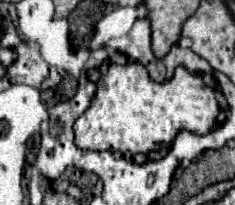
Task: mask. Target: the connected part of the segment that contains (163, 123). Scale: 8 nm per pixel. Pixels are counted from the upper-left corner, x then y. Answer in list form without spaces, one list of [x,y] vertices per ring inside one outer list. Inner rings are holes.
[[[138,62],[126,66],[110,64],[108,72],[96,82],[96,96],[90,108],[76,120],[76,146],[84,150],[112,150],[122,154],[148,154],[158,144],[172,144],[180,130],[208,134],[218,116],[214,90],[204,84],[200,74],[190,74],[184,66],[168,82],[154,82]]]

